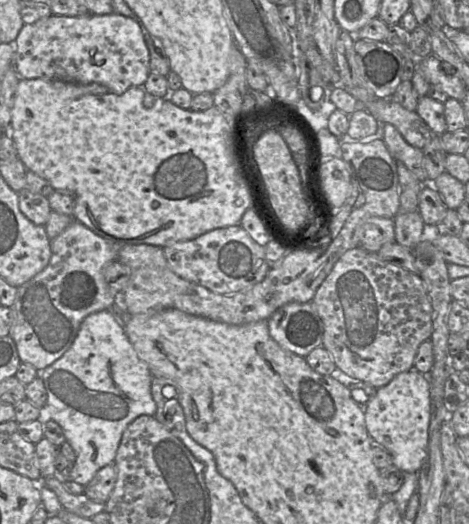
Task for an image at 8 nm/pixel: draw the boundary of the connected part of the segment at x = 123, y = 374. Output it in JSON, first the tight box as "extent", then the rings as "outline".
{"extent":[38,310,157,486],"outline":[[[102,310],[88,315],[82,321],[71,347],[50,366],[46,367],[41,371],[38,371],[38,377],[42,379],[47,392],[46,404],[43,407],[45,414],[44,418],[52,419],[60,425],[64,432],[66,442],[71,445],[71,447],[76,453],[76,461],[69,474],[69,480],[77,482],[83,486],[86,486],[93,479],[98,470],[100,470],[104,466],[115,463],[115,458],[122,439],[122,435],[127,429],[127,427],[130,425],[130,423],[132,423],[132,421],[134,421],[137,417],[141,415],[154,416],[157,411],[157,406],[151,393],[151,384],[153,379],[152,373],[149,370],[147,364],[138,357],[134,347],[132,346],[125,332],[123,323],[120,320],[118,314],[116,313],[116,310]]]}

